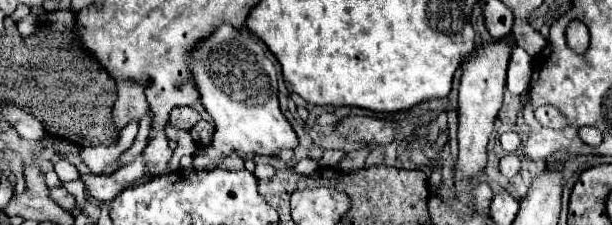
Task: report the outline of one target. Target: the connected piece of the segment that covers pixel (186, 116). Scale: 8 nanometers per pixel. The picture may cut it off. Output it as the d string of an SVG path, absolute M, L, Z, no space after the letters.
M175 107L171 111L171 125L175 125L177 129L189 131L199 121L201 121L201 113L195 111L193 107Z

